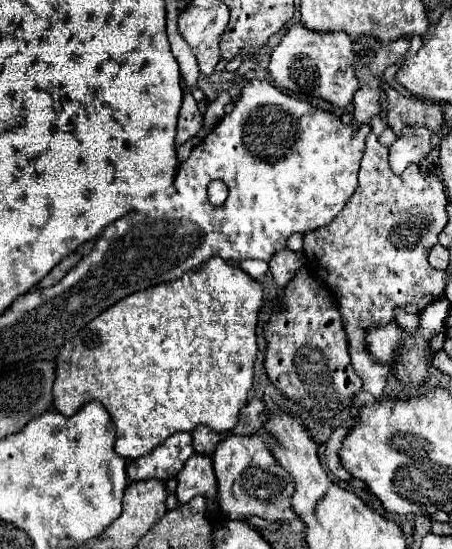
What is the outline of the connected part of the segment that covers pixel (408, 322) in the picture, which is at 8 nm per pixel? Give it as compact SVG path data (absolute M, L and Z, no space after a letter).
M396 310L396 318L398 318L398 322L400 322L404 328L408 328L408 332L416 332L418 329L418 314L410 314L404 312L404 310Z

